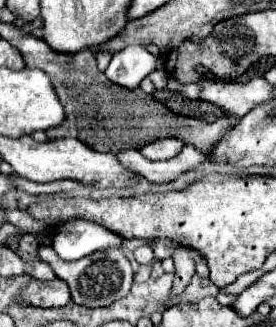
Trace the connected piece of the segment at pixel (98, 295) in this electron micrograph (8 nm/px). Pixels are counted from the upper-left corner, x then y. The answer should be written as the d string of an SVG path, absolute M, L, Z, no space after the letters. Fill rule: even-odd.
M42 245L42 249L38 249L38 257L42 261L46 261L54 273L58 275L58 279L66 281L70 285L72 291L72 301L84 307L102 307L102 305L110 305L116 299L122 299L130 293L130 281L132 281L132 267L128 263L128 259L122 255L122 251L112 249L112 251L102 251L102 253L92 253L84 259L78 261L60 261L54 253L54 249Z

